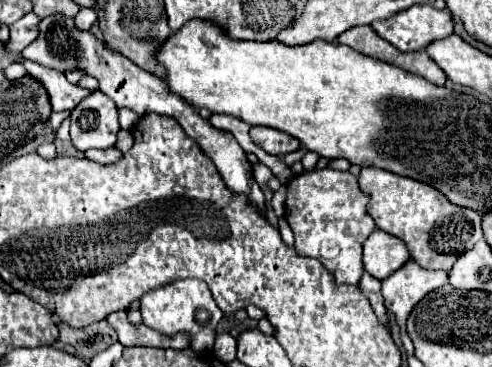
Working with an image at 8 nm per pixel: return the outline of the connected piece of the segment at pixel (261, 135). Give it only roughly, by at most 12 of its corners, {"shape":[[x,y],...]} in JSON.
{"shape":[[252,127],[250,137],[270,155],[300,149],[292,135],[272,127]]}

